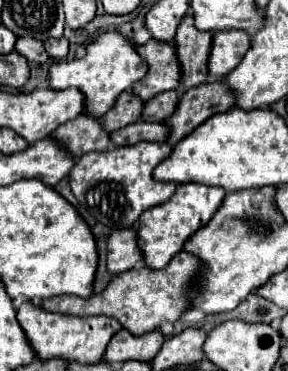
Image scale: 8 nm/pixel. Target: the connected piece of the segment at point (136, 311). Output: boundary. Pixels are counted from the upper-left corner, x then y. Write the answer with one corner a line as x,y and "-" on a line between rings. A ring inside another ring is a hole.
177,252
173,260
163,270
151,270
147,266
131,268
123,274
117,274
111,278
107,288
101,294
93,294
89,298
77,298
77,296
61,296
61,298
47,298
41,300
39,306
45,312
55,314
69,314
69,316
109,316
115,318
125,330
129,330
135,336
141,336
145,332
155,330
161,322
177,322
181,314
187,310
187,290
195,274
199,272
199,260
187,252

